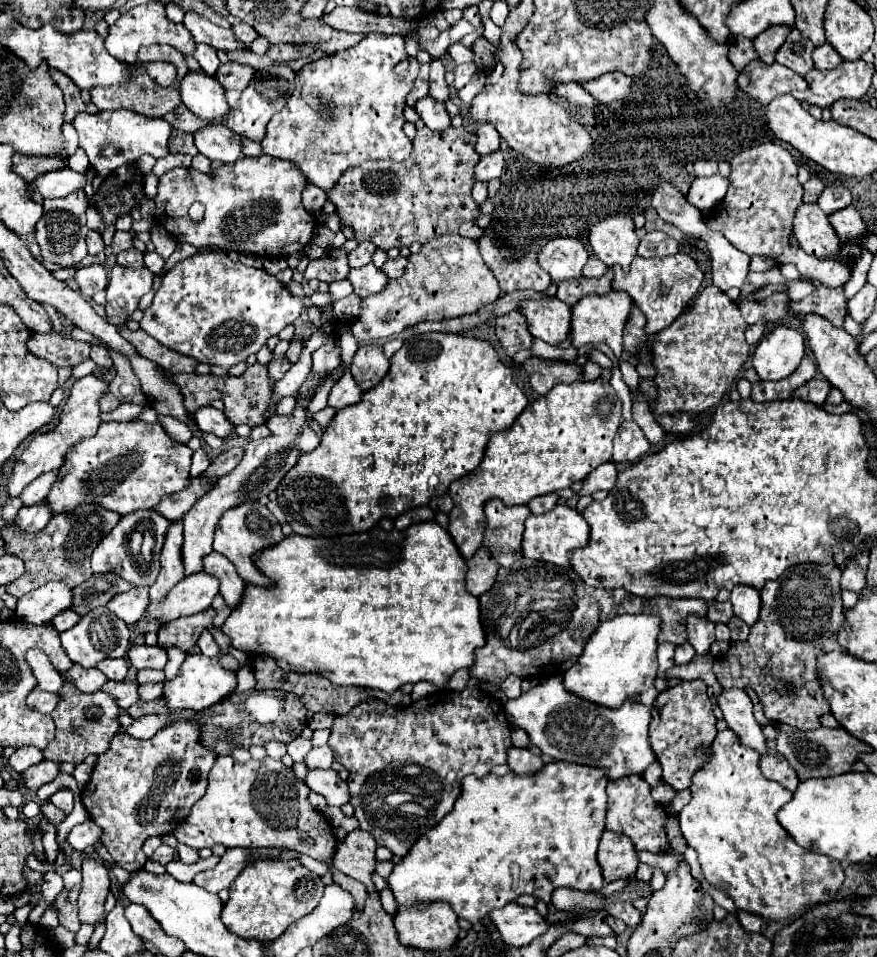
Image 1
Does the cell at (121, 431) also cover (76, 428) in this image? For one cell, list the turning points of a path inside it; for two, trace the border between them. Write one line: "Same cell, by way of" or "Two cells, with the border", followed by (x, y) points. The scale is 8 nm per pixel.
Two cells, with the border (61, 468), (66, 461), (68, 450), (71, 450), (72, 446), (76, 446), (83, 439), (95, 436), (103, 421)

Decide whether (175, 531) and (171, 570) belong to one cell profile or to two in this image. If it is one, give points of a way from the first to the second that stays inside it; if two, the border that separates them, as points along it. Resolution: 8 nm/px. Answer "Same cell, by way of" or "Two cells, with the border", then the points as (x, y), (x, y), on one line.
Same cell, by way of (171, 547)

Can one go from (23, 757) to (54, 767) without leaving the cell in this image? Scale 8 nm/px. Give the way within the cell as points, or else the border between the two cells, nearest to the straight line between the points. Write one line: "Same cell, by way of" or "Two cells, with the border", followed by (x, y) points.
Two cells, with the border (22, 774), (26, 770), (29, 770), (30, 766), (33, 766), (34, 764), (37, 764), (38, 762), (41, 762), (44, 759)

